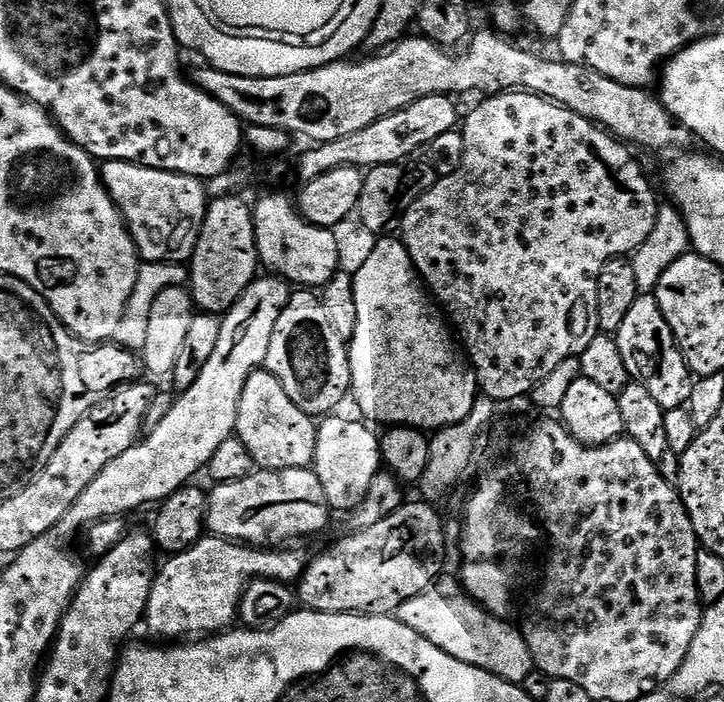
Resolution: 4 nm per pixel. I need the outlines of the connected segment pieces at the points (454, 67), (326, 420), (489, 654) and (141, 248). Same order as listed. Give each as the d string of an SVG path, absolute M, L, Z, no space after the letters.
M496 30L491 31L480 33L477 31L467 41L466 47L460 50L465 52L442 48L432 40L425 40L423 35L412 34L396 41L392 47L385 48L383 52L365 55L365 60L356 60L357 58L335 60L333 64L318 66L302 74L286 74L286 78L238 78L238 74L222 74L222 70L217 68L200 66L196 76L194 75L194 83L203 92L222 102L222 106L226 106L226 110L233 112L245 125L273 127L274 130L284 131L296 138L305 136L306 139L312 140L308 142L316 144L334 142L334 138L346 138L346 134L366 130L366 126L378 122L378 118L386 118L427 96L476 91L484 92L483 94L508 94L511 93L508 92L511 88L521 88L524 91L521 93L551 100L553 104L559 104L561 109L568 111L569 108L576 115L573 117L590 120L593 124L598 124L611 132L617 140L637 149L649 148L652 152L668 152L671 148L687 149L689 147L687 144L693 143L692 133L676 123L676 119L668 113L666 106L660 101L659 95L652 93L651 96L647 87L631 88L622 82L614 82L614 78L606 78L606 74L598 70L581 64L570 64L563 58L547 60L536 52L527 52L526 49L519 48L507 35Z
M333 414L323 417L316 425L316 449L311 467L318 474L318 482L322 482L322 491L333 513L355 512L370 490L374 474L382 470L380 436L372 433L367 426L364 420L349 422Z
M441 578L437 580L432 587L427 588L422 594L410 598L410 602L402 602L402 606L398 606L394 615L403 624L410 626L410 630L414 630L418 634L422 634L422 638L434 642L434 646L438 646L438 650L450 654L450 658L458 658L458 662L466 662L478 670L486 670L511 684L523 685L524 680L534 670L532 655L524 641L523 631L519 627L511 628L510 625L504 624L508 622L505 622L501 617L493 616L491 612L481 608L464 591L459 579Z
M121 160L103 161L99 169L100 180L120 211L141 261L187 265L202 234L202 222L206 222L210 195L204 189L207 188L205 181Z

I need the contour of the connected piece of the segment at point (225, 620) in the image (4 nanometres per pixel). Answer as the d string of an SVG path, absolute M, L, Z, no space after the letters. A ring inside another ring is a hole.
M211 534L205 535L202 539L198 541L192 548L186 549L184 552L177 552L175 554L169 555L168 560L159 565L156 580L152 583L152 589L150 590L150 598L148 599L148 605L144 611L143 623L148 624L148 628L156 636L161 636L161 641L164 642L180 642L185 638L200 638L205 634L219 634L225 630L231 629L233 625L237 623L238 620L238 609L240 606L240 599L244 593L245 588L247 588L248 583L252 580L283 580L285 582L296 582L299 581L300 575L304 573L304 565L306 563L306 556L303 556L300 552L295 552L295 547L292 546L280 546L273 550L271 547L264 546L249 546L246 544L239 543L234 540L223 540L221 536L213 536Z

